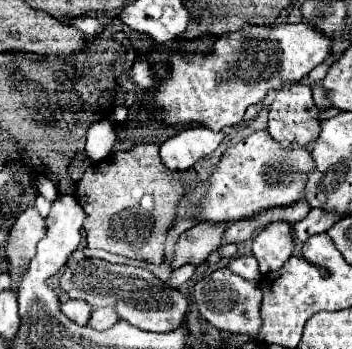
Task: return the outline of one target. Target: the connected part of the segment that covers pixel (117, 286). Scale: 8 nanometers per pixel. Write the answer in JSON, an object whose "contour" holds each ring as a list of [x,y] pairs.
{"contour":[[[81,258],[81,260],[69,260],[67,270],[59,280],[61,290],[69,294],[69,298],[89,302],[93,310],[101,306],[111,306],[115,308],[121,320],[127,320],[129,324],[147,332],[171,332],[185,322],[187,298],[179,290],[169,288],[161,278],[157,278],[149,270],[109,264],[97,258]]]}

